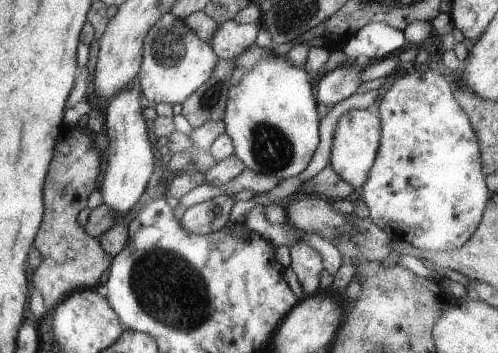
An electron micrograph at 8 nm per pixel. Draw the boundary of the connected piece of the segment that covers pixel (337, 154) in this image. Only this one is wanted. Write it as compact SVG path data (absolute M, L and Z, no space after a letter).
M375 110L346 111L340 117L334 136L333 149L331 152L330 166L335 173L354 189L360 188L370 176L371 166L375 164L375 158L382 145L382 119Z

